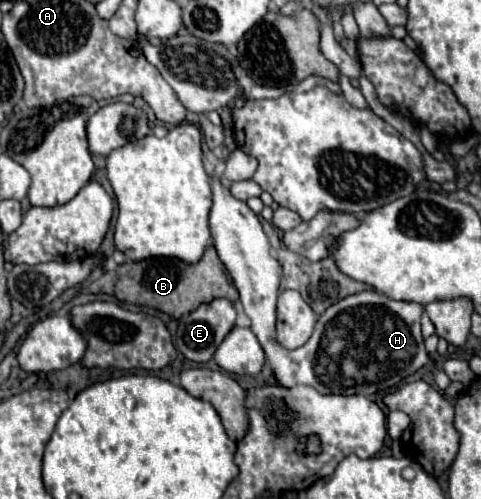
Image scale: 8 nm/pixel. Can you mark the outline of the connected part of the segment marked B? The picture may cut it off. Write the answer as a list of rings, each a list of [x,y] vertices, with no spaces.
[[[208,247],[202,255],[202,259],[196,265],[186,265],[178,259],[148,259],[148,261],[128,261],[120,265],[114,275],[110,275],[110,295],[114,295],[122,303],[132,305],[146,305],[152,309],[158,309],[162,313],[168,313],[170,317],[180,317],[184,313],[194,311],[202,303],[210,303],[214,297],[226,297],[230,301],[238,301],[238,291],[226,273],[226,267],[216,255],[214,247]]]

